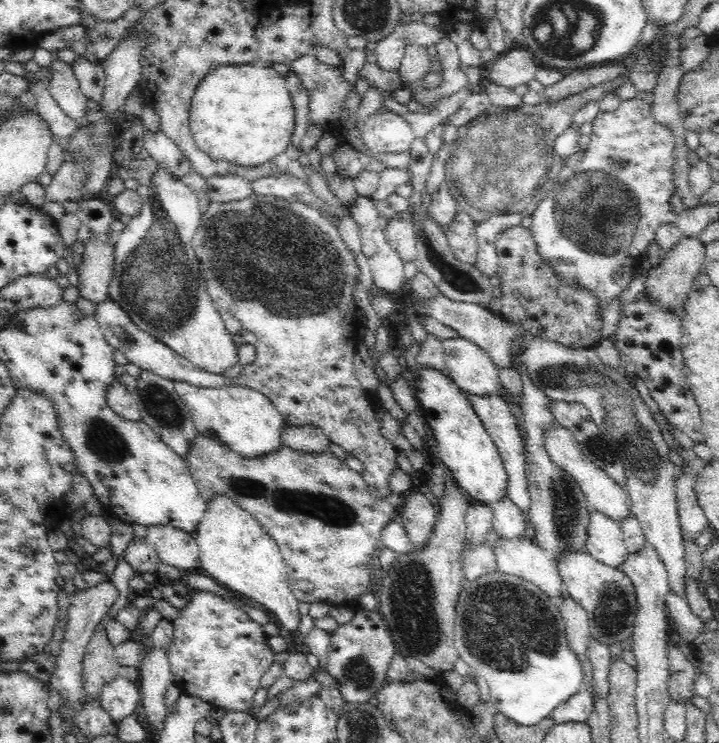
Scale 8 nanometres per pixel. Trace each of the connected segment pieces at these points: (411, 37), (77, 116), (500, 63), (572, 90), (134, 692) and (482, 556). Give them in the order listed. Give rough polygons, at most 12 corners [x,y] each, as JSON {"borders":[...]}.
{"borders":[[[400,22],[375,44],[382,70],[397,70],[405,48],[437,45],[445,31]],[[57,60],[47,89],[62,110],[86,126],[88,99],[72,69]],[[511,49],[489,65],[490,82],[513,89],[535,78],[537,63]],[[623,62],[574,71],[544,87],[541,102],[555,105],[616,76]],[[118,677],[103,688],[104,703],[117,724],[136,710],[138,686]],[[488,545],[461,554],[463,579],[474,582],[499,571]]]}

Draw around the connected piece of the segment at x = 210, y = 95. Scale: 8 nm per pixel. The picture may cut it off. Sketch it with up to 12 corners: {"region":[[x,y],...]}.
{"region":[[229,64],[198,81],[195,145],[256,168],[294,130],[273,65]]}

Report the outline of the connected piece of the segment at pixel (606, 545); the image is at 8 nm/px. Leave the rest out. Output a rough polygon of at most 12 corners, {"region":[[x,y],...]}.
{"region":[[590,511],[587,552],[620,570],[628,556],[621,523]]}

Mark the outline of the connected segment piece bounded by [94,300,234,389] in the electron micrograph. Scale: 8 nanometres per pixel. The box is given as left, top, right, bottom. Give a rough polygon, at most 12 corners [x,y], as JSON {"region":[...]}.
{"region":[[110,300],[94,319],[110,347],[142,372],[223,389],[234,380],[195,368],[141,332]]}

